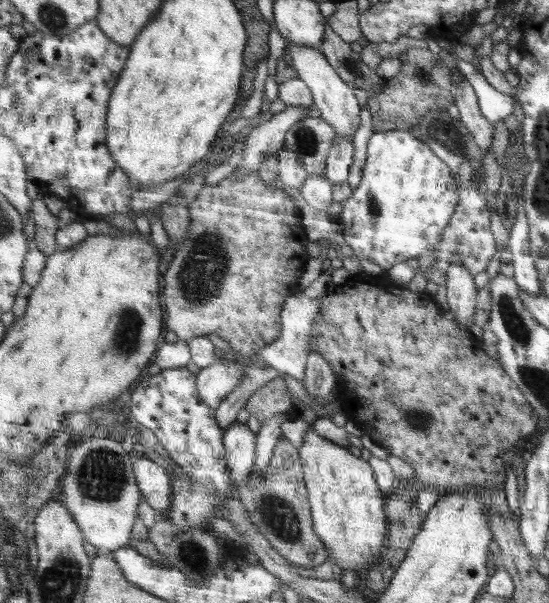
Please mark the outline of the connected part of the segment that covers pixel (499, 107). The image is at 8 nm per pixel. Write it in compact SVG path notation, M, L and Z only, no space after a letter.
M455 56L453 60L455 68L473 85L480 112L493 126L508 116L514 115L514 110L520 105L516 94L498 92L496 88L492 88L483 74L477 72L470 61L461 60L458 56Z

